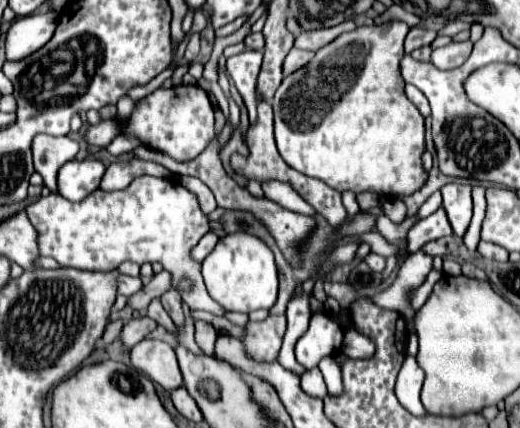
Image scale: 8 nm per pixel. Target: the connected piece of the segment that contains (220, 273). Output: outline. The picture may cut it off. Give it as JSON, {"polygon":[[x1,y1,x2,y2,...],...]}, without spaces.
{"polygon":[[244,231,224,235,214,251,202,261,202,277,210,297,226,311,250,313,256,309,270,309,278,295,278,271,270,247]]}

